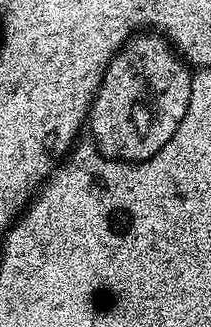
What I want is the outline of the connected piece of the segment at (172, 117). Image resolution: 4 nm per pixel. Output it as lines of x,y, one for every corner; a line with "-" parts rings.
154,31
136,32
111,58
101,79
101,87
93,99
89,114
90,140
112,161
147,161
157,155
157,151
173,139
173,131
181,127
181,119
185,119
192,76
188,62
176,53
175,46
166,37

